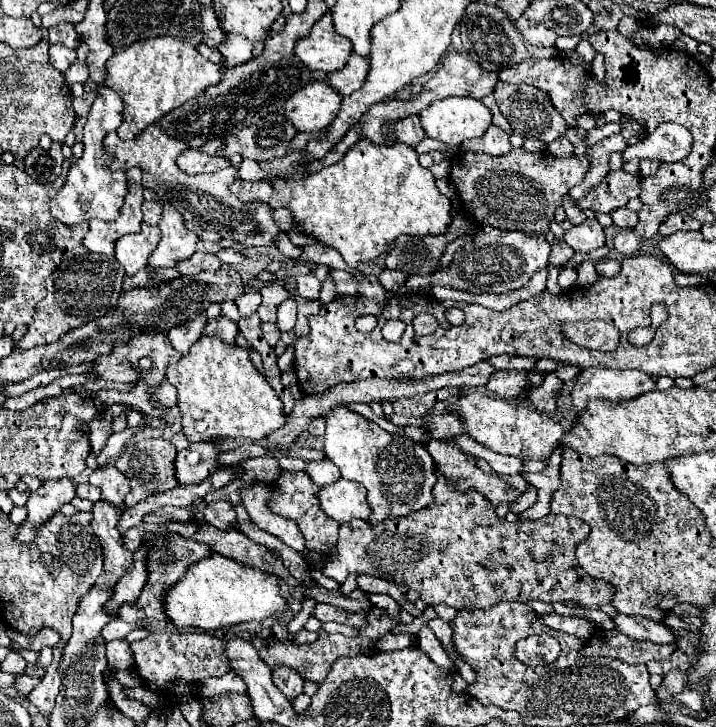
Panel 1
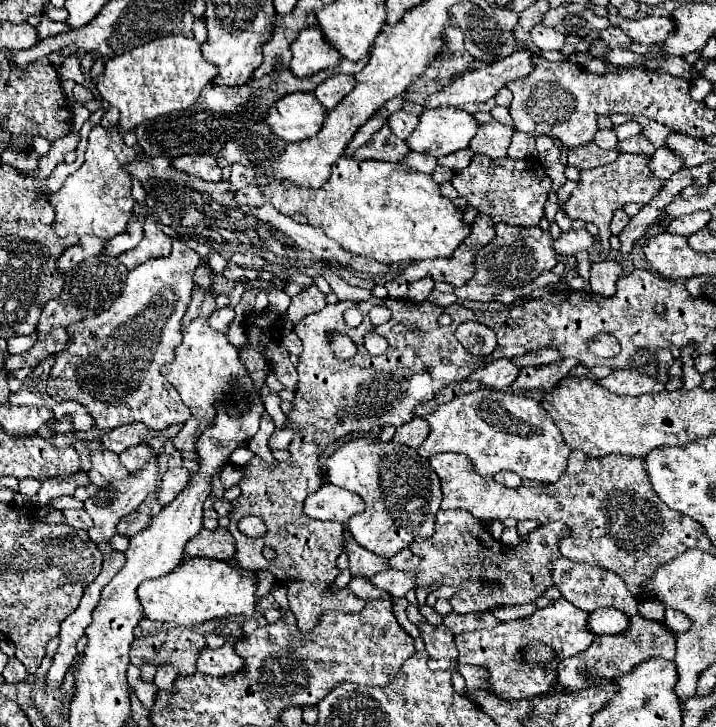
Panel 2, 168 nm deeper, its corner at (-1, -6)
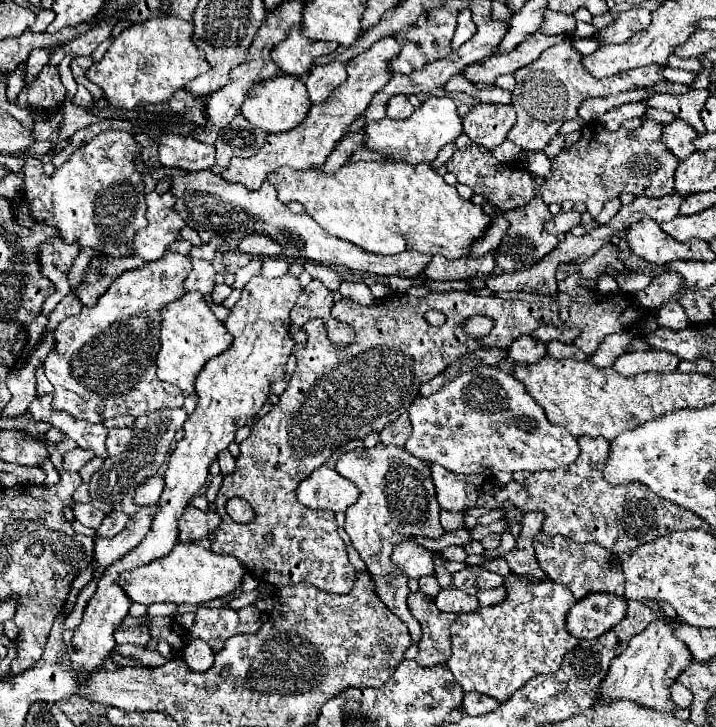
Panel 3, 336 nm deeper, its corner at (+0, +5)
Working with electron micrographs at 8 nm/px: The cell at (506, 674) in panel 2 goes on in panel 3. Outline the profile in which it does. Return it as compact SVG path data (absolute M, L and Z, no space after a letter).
M511 573L507 575L505 589L509 595L503 603L495 607L481 607L477 613L457 615L457 621L451 625L453 655L447 661L451 673L465 691L477 691L499 701L509 699L535 675L557 671L561 667L563 655L579 643L579 639L567 631L567 613L577 599L565 585L549 579L545 583L529 583L525 579L519 579L519 575Z

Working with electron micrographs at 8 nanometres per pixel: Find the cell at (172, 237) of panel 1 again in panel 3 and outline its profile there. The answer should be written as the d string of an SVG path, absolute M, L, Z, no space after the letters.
M165 251L165 257L125 271L93 307L83 307L79 315L57 325L55 347L43 361L45 375L55 387L53 409L103 423L119 415L139 417L165 407L183 407L185 393L157 379L155 359L161 345L161 311L185 295L183 281L189 269L191 257Z

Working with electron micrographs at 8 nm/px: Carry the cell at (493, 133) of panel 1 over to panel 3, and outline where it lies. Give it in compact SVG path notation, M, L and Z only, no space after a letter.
M475 105L463 119L463 133L477 145L493 149L507 139L515 123L511 105Z

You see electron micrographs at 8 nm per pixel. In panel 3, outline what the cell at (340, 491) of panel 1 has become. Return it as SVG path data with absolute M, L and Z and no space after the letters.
M329 467L315 469L301 485L297 487L297 499L301 505L315 509L315 511L345 511L353 505L359 497L359 489L349 481L343 479L337 471Z

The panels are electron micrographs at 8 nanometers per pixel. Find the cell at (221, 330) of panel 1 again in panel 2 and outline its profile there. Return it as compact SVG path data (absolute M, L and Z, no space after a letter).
M224 306L224 308L216 310L216 312L208 318L208 324L210 324L214 330L218 330L218 332L226 332L232 320L234 320L234 308Z

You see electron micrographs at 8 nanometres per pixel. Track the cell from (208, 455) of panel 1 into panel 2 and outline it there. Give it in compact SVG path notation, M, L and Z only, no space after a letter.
M186 468L166 470L162 476L160 490L156 494L156 502L160 506L166 506L168 502L172 502L178 496L178 492L182 492L182 488L188 484L188 480L190 480L190 470L186 470Z

